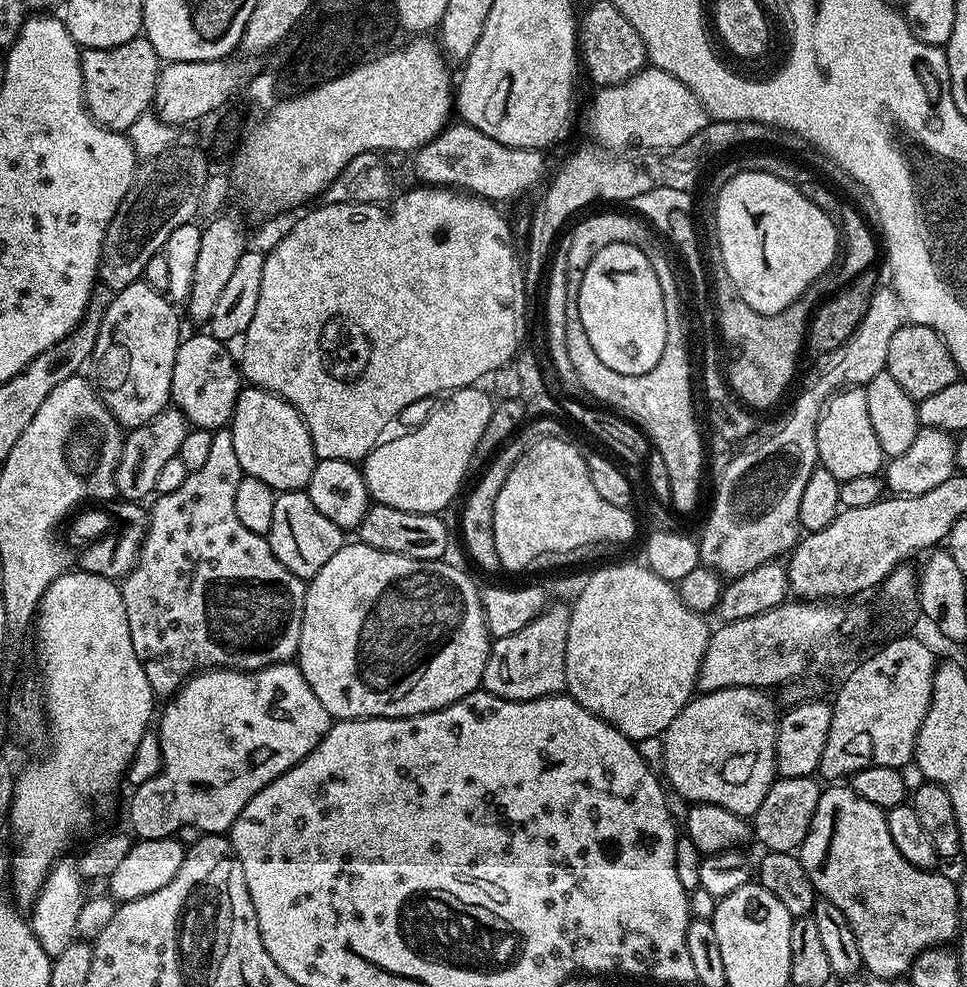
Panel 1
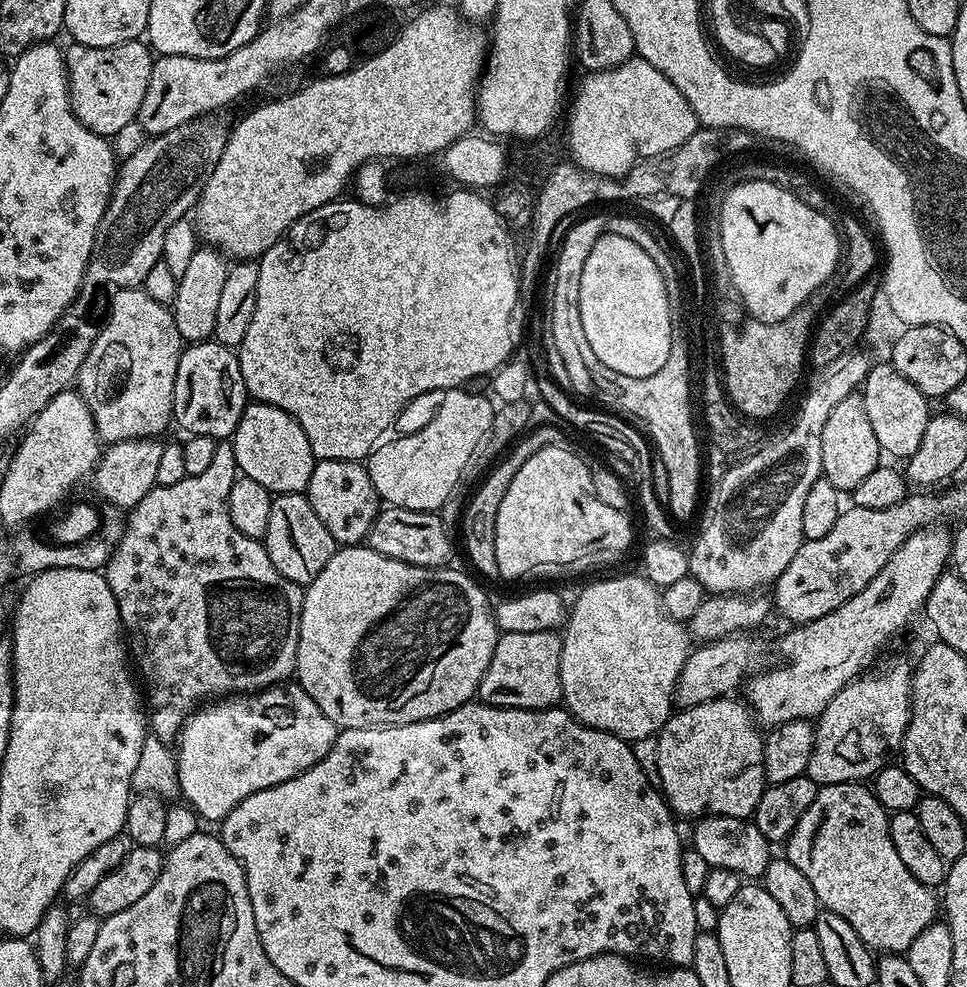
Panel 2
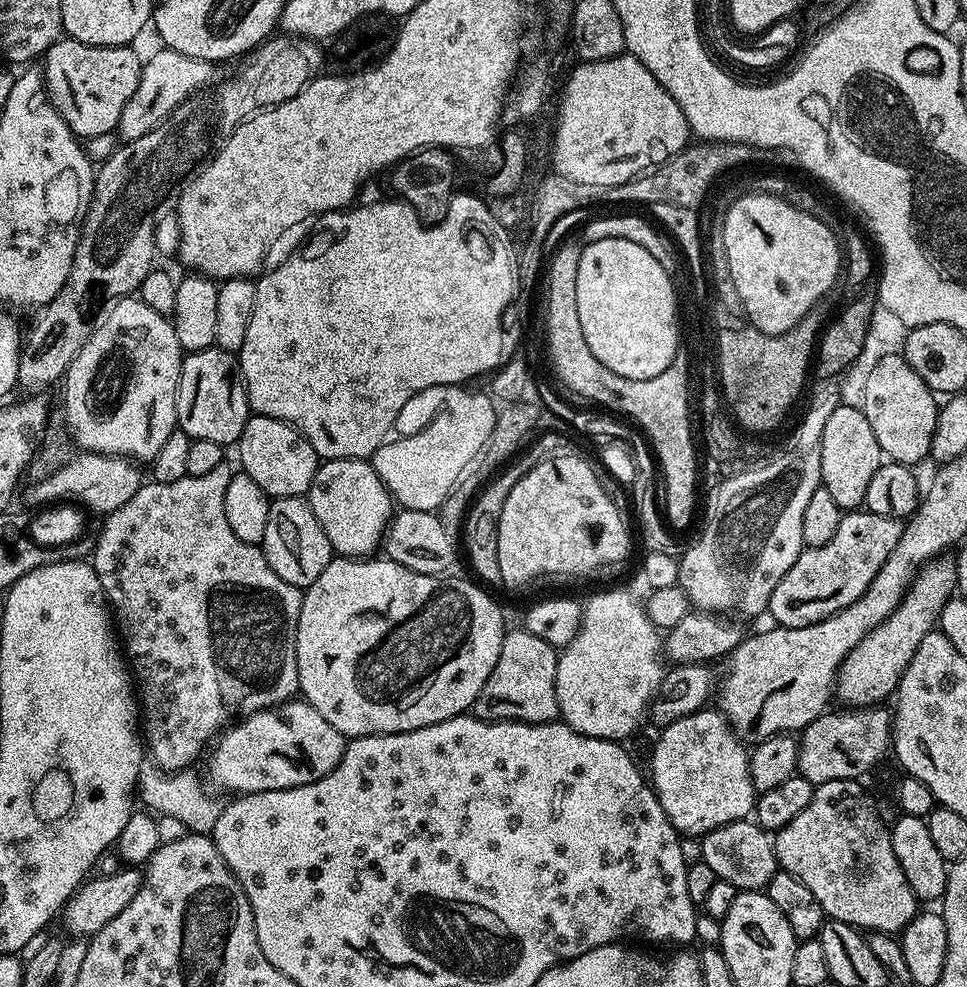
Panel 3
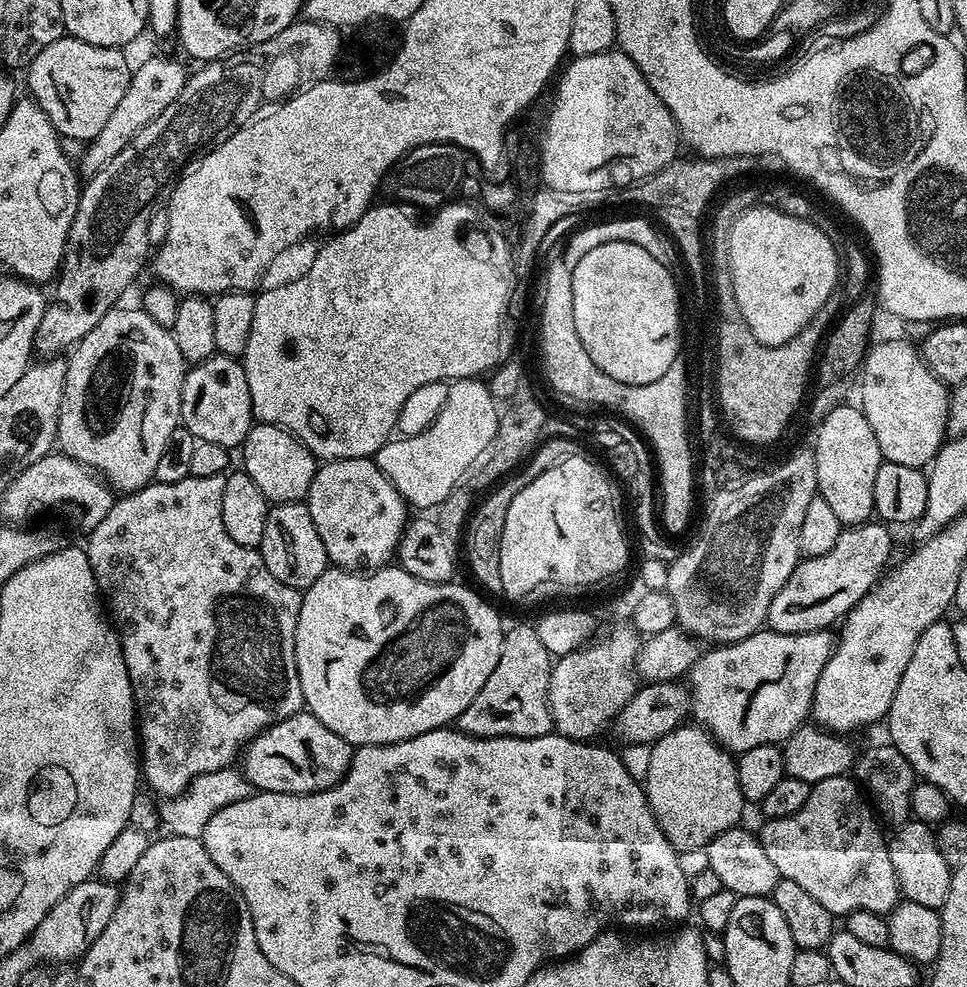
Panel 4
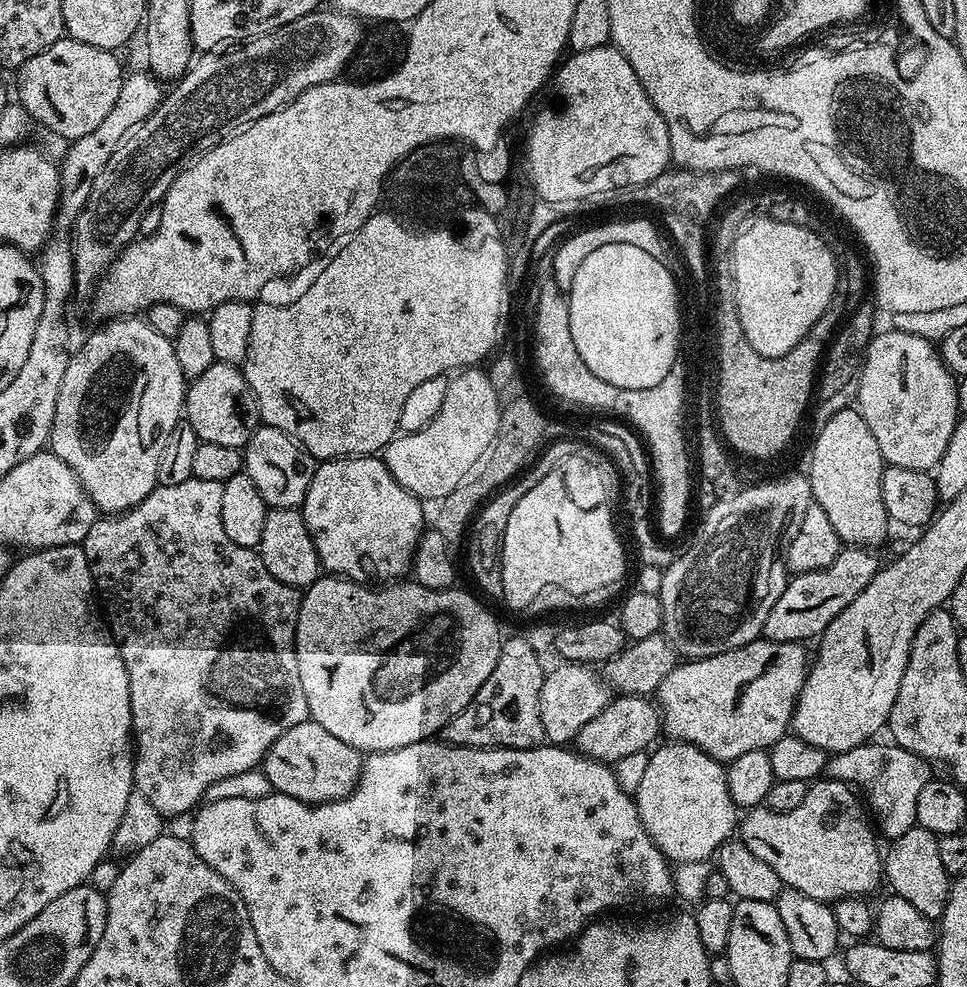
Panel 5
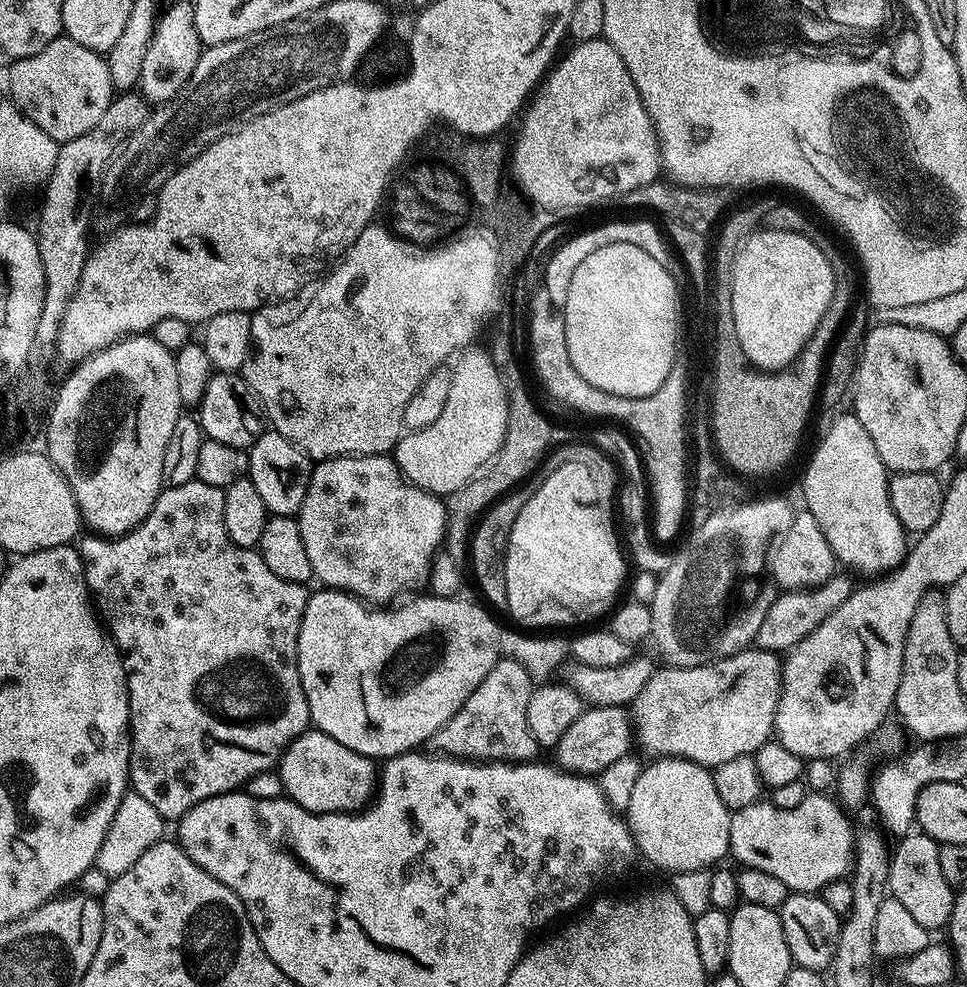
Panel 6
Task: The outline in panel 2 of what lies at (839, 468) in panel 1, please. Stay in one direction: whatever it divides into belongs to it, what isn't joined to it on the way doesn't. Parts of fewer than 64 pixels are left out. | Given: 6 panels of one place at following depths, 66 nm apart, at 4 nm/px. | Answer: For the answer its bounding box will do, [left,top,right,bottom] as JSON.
[822,394,882,494]

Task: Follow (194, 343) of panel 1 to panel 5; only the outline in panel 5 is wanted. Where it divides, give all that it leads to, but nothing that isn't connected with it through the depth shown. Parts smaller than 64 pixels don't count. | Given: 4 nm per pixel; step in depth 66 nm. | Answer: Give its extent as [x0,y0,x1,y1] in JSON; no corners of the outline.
[183,364,261,449]

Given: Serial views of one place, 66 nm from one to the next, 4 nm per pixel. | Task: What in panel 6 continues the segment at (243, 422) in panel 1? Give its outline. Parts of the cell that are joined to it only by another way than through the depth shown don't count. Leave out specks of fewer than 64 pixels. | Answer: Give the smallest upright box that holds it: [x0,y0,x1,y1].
[247,430,313,517]

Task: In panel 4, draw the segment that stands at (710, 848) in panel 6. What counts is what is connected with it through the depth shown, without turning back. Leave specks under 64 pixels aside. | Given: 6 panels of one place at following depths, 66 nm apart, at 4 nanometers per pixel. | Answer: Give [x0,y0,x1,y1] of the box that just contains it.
[643,722,746,854]

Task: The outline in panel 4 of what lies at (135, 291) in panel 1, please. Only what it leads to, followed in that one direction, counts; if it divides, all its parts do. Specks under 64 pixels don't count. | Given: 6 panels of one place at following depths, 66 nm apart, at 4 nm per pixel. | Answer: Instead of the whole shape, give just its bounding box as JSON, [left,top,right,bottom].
[56,307,186,494]

